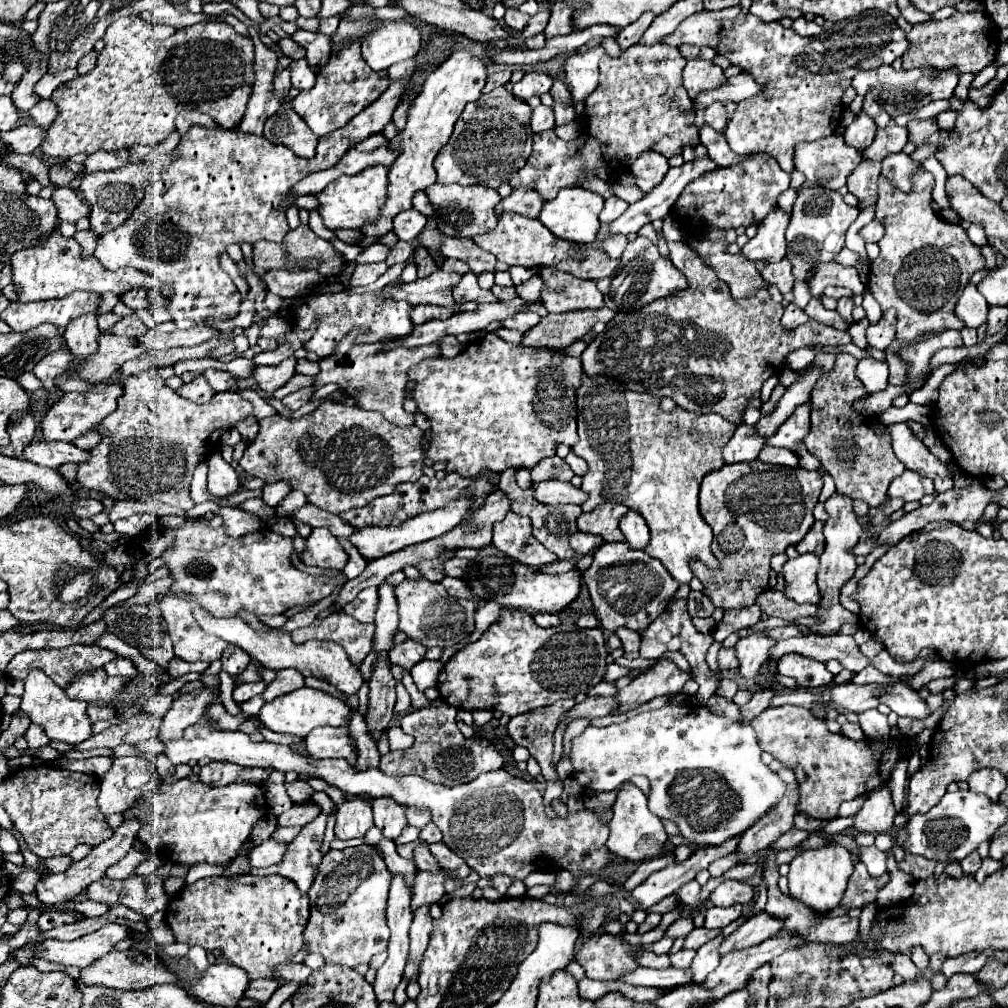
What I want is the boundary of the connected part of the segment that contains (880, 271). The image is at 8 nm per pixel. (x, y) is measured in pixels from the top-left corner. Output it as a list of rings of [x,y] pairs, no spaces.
[[[926,170],[914,176],[912,192],[902,192],[894,188],[884,176],[880,176],[880,182],[878,182],[876,220],[882,222],[886,232],[882,240],[878,242],[880,256],[874,262],[870,262],[866,288],[878,300],[882,310],[890,310],[890,308],[896,310],[896,316],[898,316],[896,338],[900,344],[918,342],[942,330],[962,330],[964,322],[956,318],[954,306],[960,294],[964,292],[966,284],[970,282],[970,276],[978,272],[980,268],[984,268],[984,256],[980,254],[980,248],[970,242],[966,230],[960,224],[944,222],[944,218],[940,218],[940,214],[932,210],[932,204],[930,204],[932,188],[934,188],[934,176]]]

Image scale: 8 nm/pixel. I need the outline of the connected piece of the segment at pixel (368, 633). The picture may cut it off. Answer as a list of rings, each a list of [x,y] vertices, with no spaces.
[[[336,610],[324,620],[314,620],[310,626],[294,630],[290,636],[296,644],[304,644],[312,638],[332,640],[346,650],[352,664],[360,664],[366,658],[368,650],[372,650],[372,634],[372,624],[356,622],[352,616],[344,614],[342,610]]]

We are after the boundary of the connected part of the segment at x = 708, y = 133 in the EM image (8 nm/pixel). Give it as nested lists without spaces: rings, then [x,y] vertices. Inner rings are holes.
[[[704,124],[704,126],[700,128],[700,140],[702,140],[702,144],[708,148],[708,156],[710,156],[720,168],[728,168],[728,166],[744,160],[744,156],[732,154],[732,148],[728,146],[728,140],[724,138],[724,134],[712,130],[712,126],[708,126],[708,124]]]

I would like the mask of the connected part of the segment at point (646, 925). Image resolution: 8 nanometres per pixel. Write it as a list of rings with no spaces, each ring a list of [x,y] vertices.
[[[650,912],[650,914],[646,916],[646,920],[638,926],[638,934],[642,934],[642,932],[648,932],[648,930],[656,928],[656,926],[660,924],[660,920],[662,920],[662,914],[658,914],[658,912]]]

